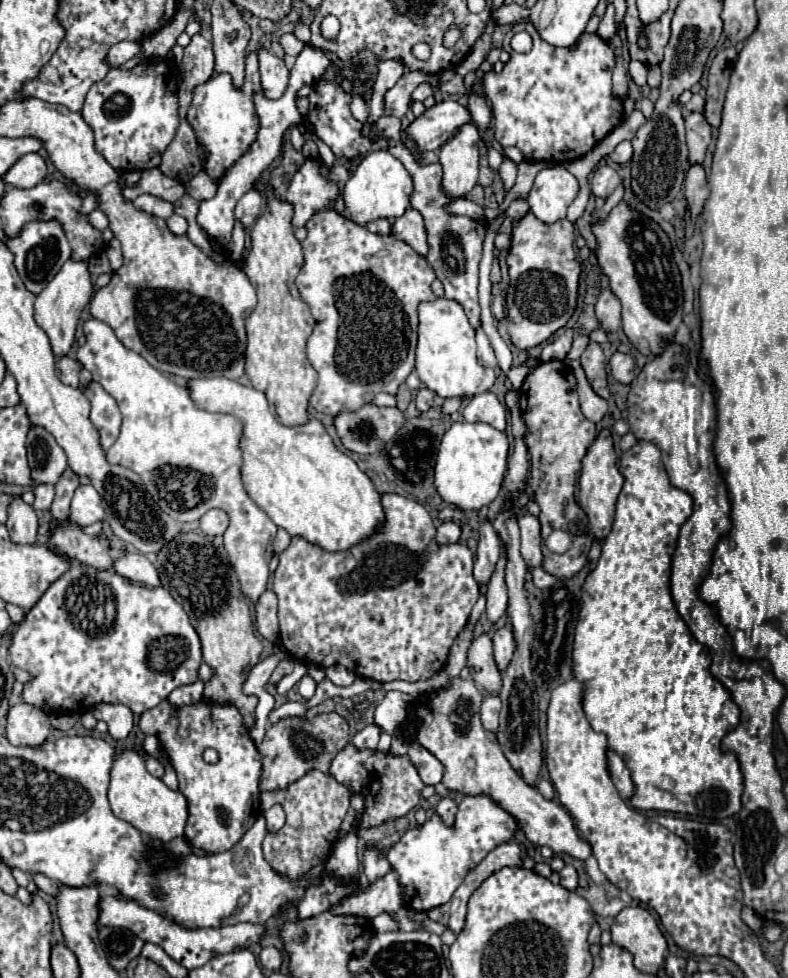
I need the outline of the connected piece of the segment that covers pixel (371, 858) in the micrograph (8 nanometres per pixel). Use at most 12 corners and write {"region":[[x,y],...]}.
{"region":[[376,848],[364,852],[364,874],[370,884],[390,872]]}

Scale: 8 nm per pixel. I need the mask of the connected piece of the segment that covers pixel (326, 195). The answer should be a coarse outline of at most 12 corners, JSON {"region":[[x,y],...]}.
{"region":[[308,158],[290,180],[294,228],[340,196],[338,184]]}

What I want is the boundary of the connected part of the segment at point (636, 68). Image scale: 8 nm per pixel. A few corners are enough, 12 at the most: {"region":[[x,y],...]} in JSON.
{"region":[[630,62],[630,76],[636,84],[646,84],[646,64]]}

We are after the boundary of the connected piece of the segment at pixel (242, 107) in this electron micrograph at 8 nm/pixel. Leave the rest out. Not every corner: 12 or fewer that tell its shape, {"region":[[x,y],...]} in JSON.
{"region":[[258,58],[242,88],[226,72],[192,92],[188,122],[222,178],[252,146]]}

